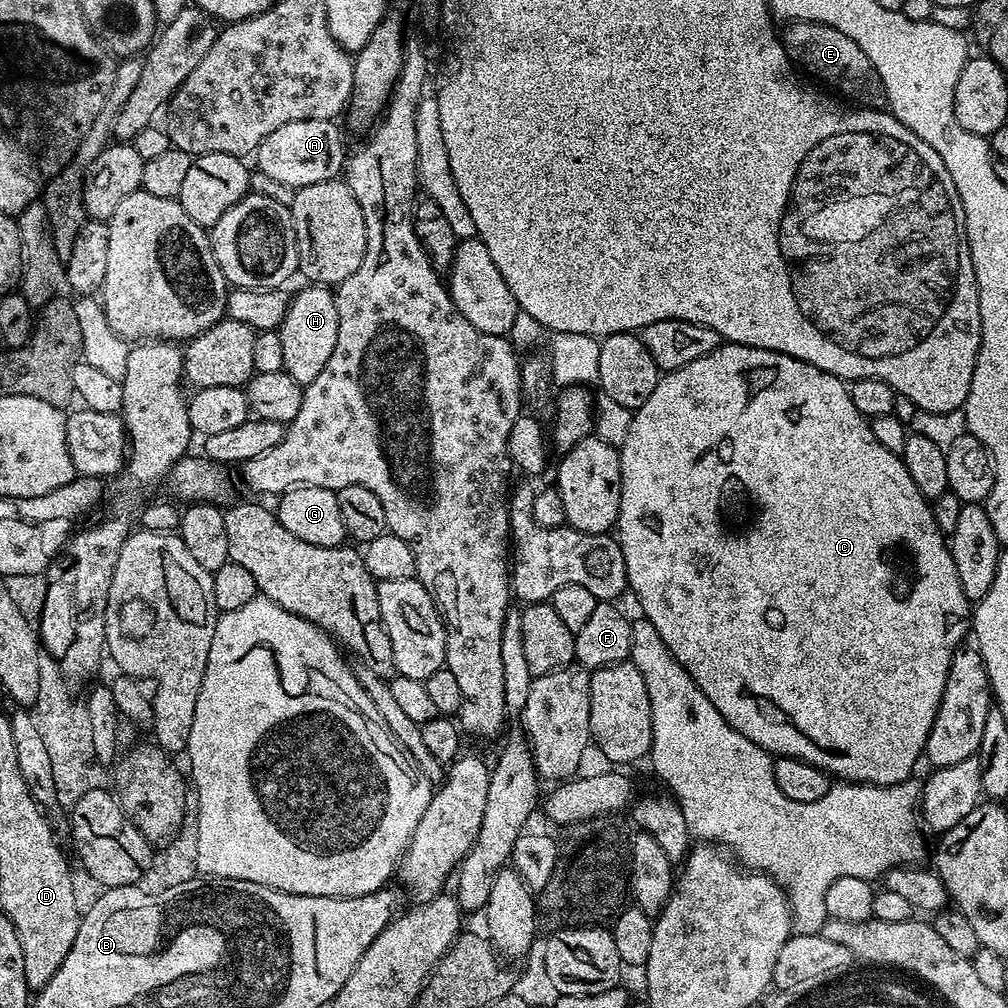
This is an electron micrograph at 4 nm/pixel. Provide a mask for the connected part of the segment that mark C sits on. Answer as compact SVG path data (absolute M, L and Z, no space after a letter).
M724 342L710 354L702 354L702 358L694 358L694 362L686 362L686 366L661 375L658 386L654 386L654 394L650 394L650 398L646 398L646 402L642 402L642 406L633 411L630 430L624 443L619 445L619 450L622 462L622 502L615 531L626 562L628 588L640 599L643 619L650 621L654 630L658 630L662 642L666 642L666 650L670 650L670 654L678 658L686 674L694 678L698 690L702 690L702 694L706 694L706 698L714 702L714 710L718 710L718 714L722 714L722 718L726 718L726 722L734 726L734 730L738 730L742 738L750 738L754 746L762 746L762 750L773 757L789 756L810 762L810 766L818 766L837 781L890 786L909 779L915 773L912 771L915 770L916 763L924 756L930 726L934 726L934 718L942 702L942 690L946 690L946 674L950 674L950 662L957 648L965 643L964 635L969 635L974 604L966 598L966 594L962 594L962 582L958 582L958 566L954 566L946 534L938 526L938 522L934 522L931 503L922 494L922 490L914 486L914 478L910 478L910 470L906 470L901 453L886 450L886 446L882 446L882 442L874 438L868 417L860 413L858 406L854 406L852 393L845 381L834 374L826 374L826 370L818 370L818 366L810 366L810 362L802 362L781 352Z

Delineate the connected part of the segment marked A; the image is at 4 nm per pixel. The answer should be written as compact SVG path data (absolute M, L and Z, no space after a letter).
M299 120L278 126L256 147L255 167L275 181L293 189L314 186L314 182L337 179L346 164L344 140L340 137L339 123L336 120Z

